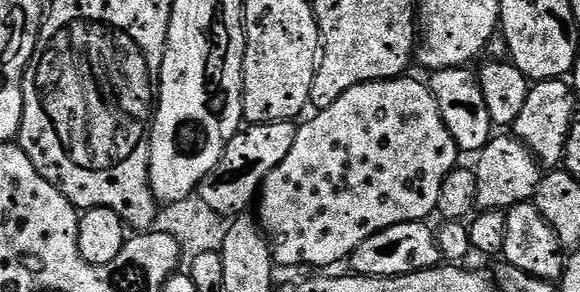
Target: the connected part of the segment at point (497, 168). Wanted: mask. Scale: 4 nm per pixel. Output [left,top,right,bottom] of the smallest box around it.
[475,133,542,211]

